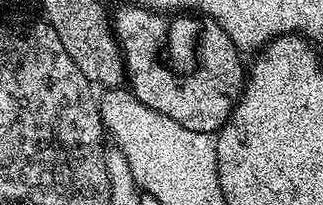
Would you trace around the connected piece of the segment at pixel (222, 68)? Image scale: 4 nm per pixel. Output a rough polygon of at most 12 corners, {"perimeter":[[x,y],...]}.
{"perimeter":[[203,16],[170,19],[187,94],[171,118],[214,135],[235,111],[245,62]]}

